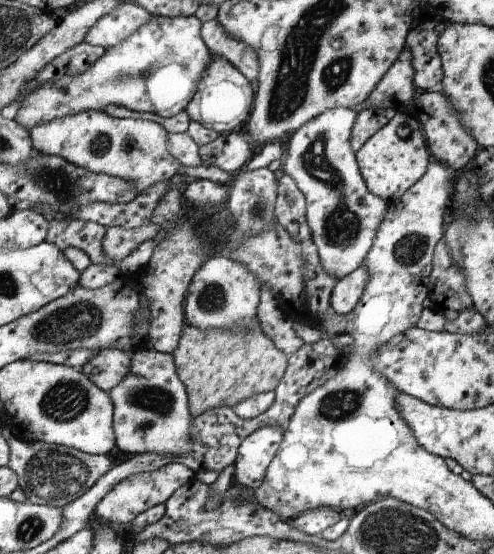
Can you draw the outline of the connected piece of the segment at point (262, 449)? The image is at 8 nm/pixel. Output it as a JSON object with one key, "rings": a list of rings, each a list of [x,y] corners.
{"rings":[[[265,426],[245,438],[235,463],[235,483],[251,490],[263,483],[269,464],[280,451],[285,432],[286,427]]]}

